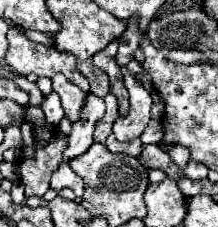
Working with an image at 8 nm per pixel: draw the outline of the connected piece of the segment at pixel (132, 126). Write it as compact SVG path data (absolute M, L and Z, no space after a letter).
M124 74L124 86L130 94L130 112L126 118L118 118L114 124L114 136L118 138L118 142L130 142L134 138L140 138L146 124L150 122L150 106L152 106L152 98L150 94L144 90L144 86L140 84L140 80L136 80L132 74Z

